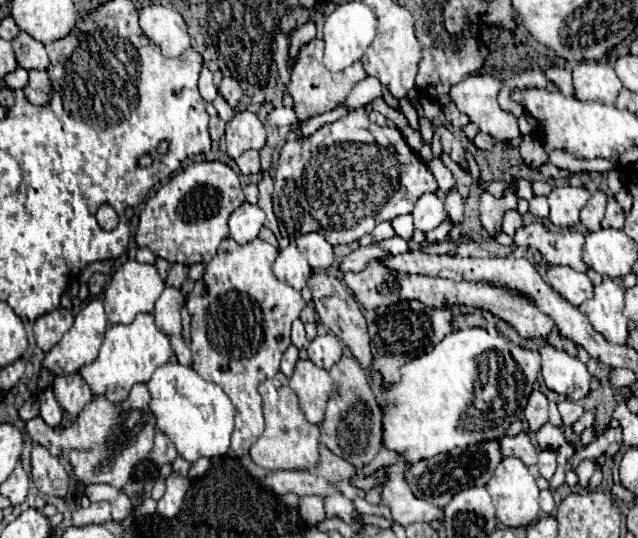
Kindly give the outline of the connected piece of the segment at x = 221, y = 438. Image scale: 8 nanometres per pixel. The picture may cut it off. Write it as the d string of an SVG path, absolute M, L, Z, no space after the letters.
M169 361L153 373L147 387L153 395L151 411L157 417L157 427L173 441L183 459L193 463L201 457L221 457L229 451L235 429L235 407L219 385L203 379L193 367Z

